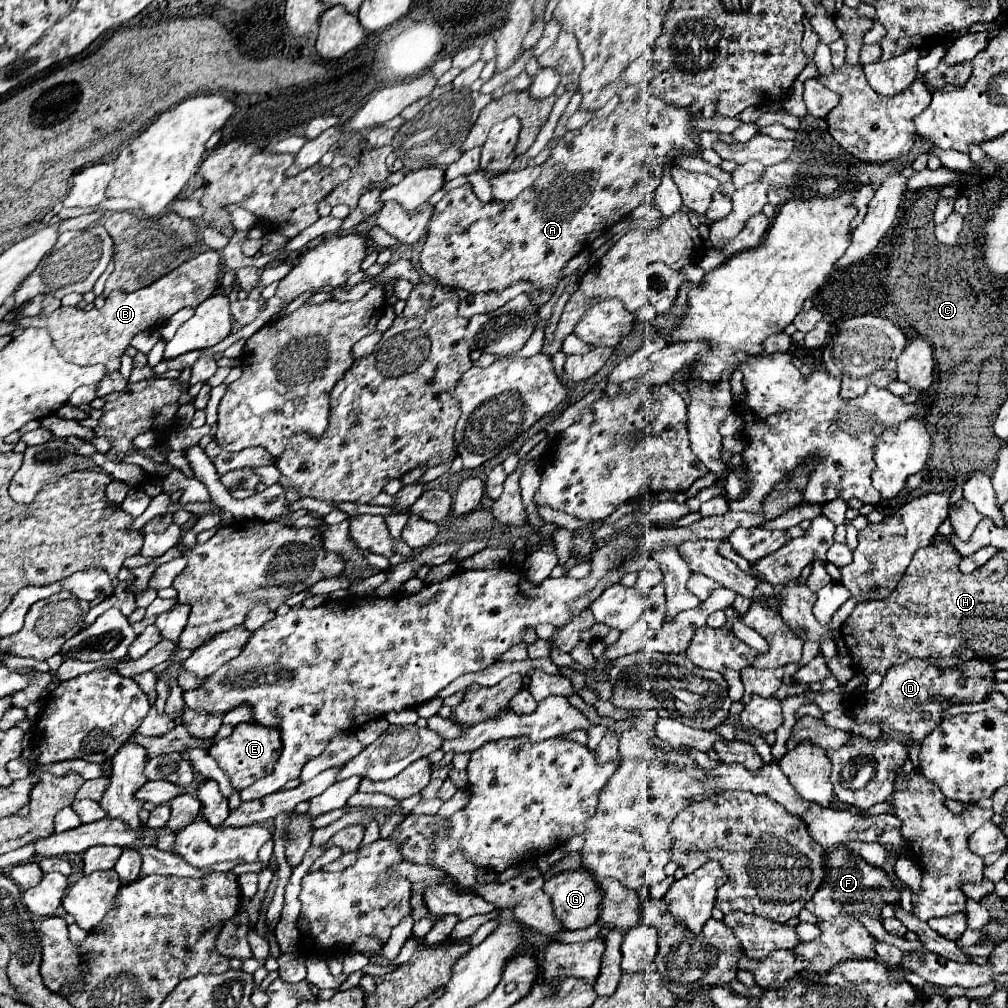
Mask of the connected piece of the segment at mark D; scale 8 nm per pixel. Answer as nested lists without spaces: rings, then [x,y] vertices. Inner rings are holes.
[[[911,659],[905,665],[895,665],[887,671],[883,677],[881,687],[875,693],[869,693],[865,697],[857,697],[853,705],[853,717],[855,721],[867,721],[867,723],[883,723],[883,739],[877,743],[867,743],[863,737],[853,735],[851,743],[847,743],[839,751],[827,751],[827,757],[833,763],[831,783],[835,787],[835,797],[841,803],[853,805],[857,809],[869,809],[875,803],[883,803],[891,797],[893,781],[895,781],[895,769],[899,769],[905,759],[909,759],[907,747],[903,741],[911,739],[917,743],[923,743],[923,739],[937,727],[943,711],[947,711],[951,705],[961,703],[975,703],[985,701],[985,695],[993,683],[993,665],[987,661],[975,663],[969,661],[961,669],[937,669],[931,663],[923,659]],[[933,695],[947,697],[947,703],[931,703]],[[867,753],[871,755],[863,755]],[[853,757],[869,757],[869,759],[853,759]],[[861,765],[871,765],[873,773],[869,775],[869,781],[861,787],[855,785],[857,771]]]

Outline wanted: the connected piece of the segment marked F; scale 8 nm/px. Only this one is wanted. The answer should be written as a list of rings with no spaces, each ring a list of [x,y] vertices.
[[[839,849],[831,855],[827,855],[825,859],[825,869],[827,869],[827,877],[821,885],[821,889],[815,893],[815,897],[805,905],[811,913],[815,913],[821,919],[821,937],[809,943],[801,943],[797,945],[795,953],[801,955],[803,959],[807,959],[811,963],[811,967],[807,973],[825,973],[829,971],[831,965],[841,963],[845,959],[875,959],[875,943],[877,939],[855,919],[851,917],[851,913],[869,913],[873,917],[879,919],[881,909],[885,907],[885,903],[889,901],[897,901],[899,899],[899,891],[891,885],[889,875],[879,869],[869,865],[867,861],[855,857],[851,851],[847,849]]]

